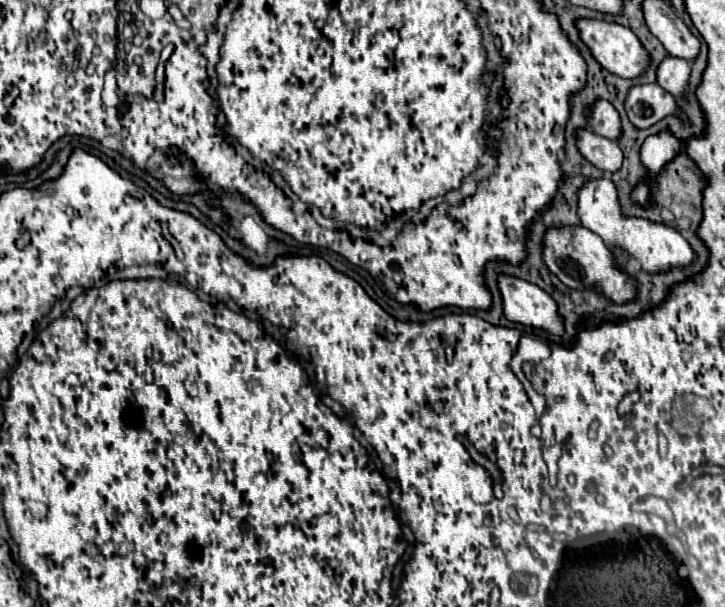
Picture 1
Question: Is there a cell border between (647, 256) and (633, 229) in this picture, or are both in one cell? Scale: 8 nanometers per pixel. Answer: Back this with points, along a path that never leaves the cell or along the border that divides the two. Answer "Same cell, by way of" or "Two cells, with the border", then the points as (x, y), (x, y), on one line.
Same cell, by way of (640, 243)

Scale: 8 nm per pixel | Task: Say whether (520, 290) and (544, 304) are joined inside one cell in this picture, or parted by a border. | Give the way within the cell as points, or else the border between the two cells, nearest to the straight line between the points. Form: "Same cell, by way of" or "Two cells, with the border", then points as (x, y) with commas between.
Same cell, by way of (542, 299)

